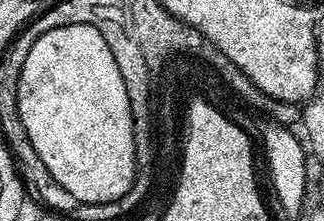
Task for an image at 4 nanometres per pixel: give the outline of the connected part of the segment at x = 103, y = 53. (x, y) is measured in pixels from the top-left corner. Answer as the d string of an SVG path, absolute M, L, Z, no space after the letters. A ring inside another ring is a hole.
M73 22L60 28L52 28L38 37L32 44L32 48L28 48L28 56L24 56L24 60L16 70L16 113L19 120L22 121L26 138L30 141L30 147L38 157L41 169L45 170L52 180L56 180L56 184L60 184L60 188L64 188L64 192L72 192L72 196L76 196L78 203L104 204L106 201L116 201L129 192L136 173L133 118L130 115L129 104L126 102L124 80L116 68L116 60L108 48L108 44L100 36L100 32L96 32L96 28L92 28L87 22Z

